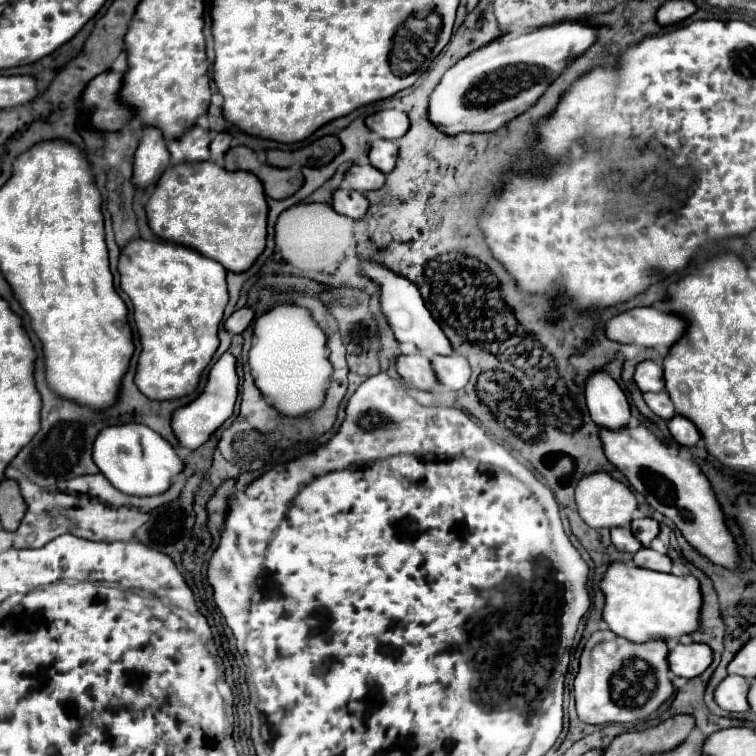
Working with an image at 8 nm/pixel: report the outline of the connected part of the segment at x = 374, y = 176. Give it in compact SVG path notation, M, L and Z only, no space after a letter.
M353 165L345 173L345 187L359 191L359 193L381 189L383 183L385 183L385 173L377 171L371 165Z

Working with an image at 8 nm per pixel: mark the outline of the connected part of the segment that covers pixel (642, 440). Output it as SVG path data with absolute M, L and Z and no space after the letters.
M645 427L601 431L601 441L605 445L607 459L627 477L635 491L645 495L647 503L655 511L675 523L691 547L697 547L701 555L707 555L707 559L719 567L737 567L737 563L741 563L739 545L727 527L725 513L709 485L709 479L695 461L681 459L677 453L671 453L673 449L663 445Z

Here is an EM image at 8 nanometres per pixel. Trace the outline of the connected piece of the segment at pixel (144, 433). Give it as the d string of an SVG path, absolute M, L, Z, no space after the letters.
M135 423L105 427L95 439L93 461L113 487L123 491L125 495L137 497L153 497L165 493L171 487L173 477L185 469L183 459L159 433L149 429L147 425Z

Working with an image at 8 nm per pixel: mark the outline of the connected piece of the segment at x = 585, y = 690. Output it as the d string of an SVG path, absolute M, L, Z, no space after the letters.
M595 631L581 651L579 673L573 681L579 719L587 725L631 723L647 719L675 693L675 687L669 679L667 655L669 649L665 641L631 643L613 631Z

